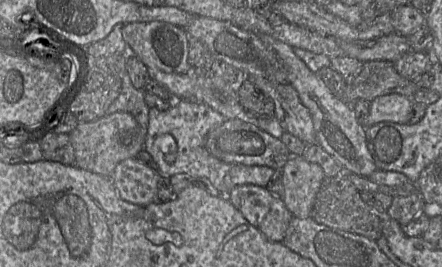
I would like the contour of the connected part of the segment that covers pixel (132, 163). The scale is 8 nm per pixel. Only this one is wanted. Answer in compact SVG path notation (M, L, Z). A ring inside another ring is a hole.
M131 158L115 167L111 180L121 199L136 205L148 205L159 202L157 192L160 177L156 169L138 158Z

